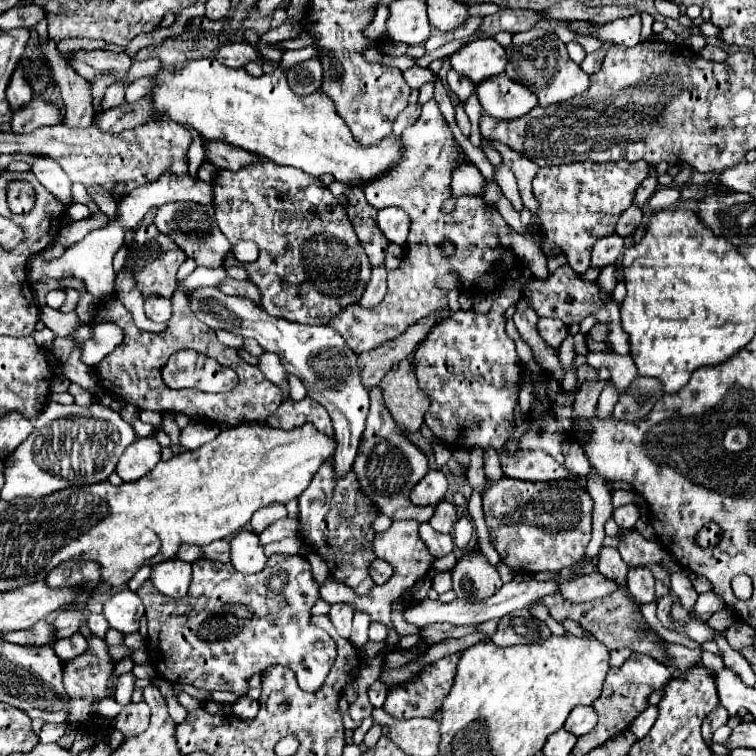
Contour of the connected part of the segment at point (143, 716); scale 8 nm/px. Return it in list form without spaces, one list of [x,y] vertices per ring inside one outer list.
[[[130,703],[116,715],[116,729],[124,737],[134,737],[146,731],[150,721],[150,707],[142,703]]]

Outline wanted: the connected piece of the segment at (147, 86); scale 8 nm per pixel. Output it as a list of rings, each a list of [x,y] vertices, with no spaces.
[[[141,77],[134,81],[125,93],[125,101],[134,103],[148,94],[154,86],[154,81],[151,77]]]

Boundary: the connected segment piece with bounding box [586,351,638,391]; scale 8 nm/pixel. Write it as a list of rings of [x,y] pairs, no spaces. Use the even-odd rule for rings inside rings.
[[[588,351],[586,353],[586,363],[600,369],[600,365],[606,365],[606,369],[610,371],[610,379],[616,383],[616,387],[620,391],[624,391],[632,379],[638,375],[634,361],[630,357],[622,357],[614,351]]]

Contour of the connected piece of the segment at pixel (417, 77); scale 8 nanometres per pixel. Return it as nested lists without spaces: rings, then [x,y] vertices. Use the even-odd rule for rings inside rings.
[[[418,65],[410,67],[408,71],[404,71],[404,79],[412,89],[420,89],[426,83],[436,83],[436,75],[430,69],[418,67]]]

